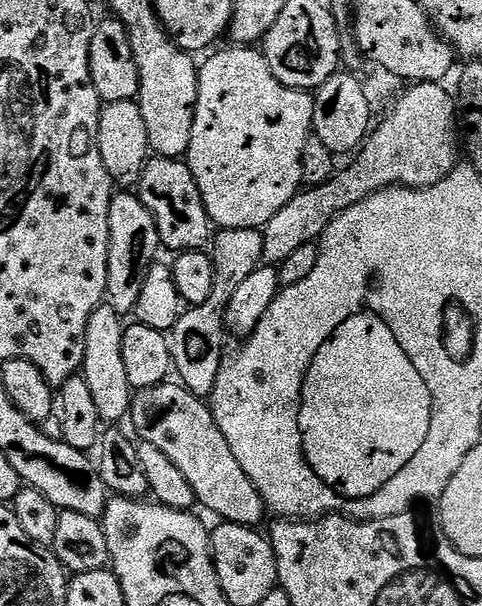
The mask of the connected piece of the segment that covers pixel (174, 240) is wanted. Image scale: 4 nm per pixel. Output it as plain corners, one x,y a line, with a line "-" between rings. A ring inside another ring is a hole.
149,157
147,164
138,183
138,193
142,204
150,208
150,216
158,224
161,243
168,246
172,252
183,252
185,250
203,251
209,245
210,239
214,234
214,223
206,212
206,204
202,200
202,192
198,192
198,184
192,175
192,169
189,168
187,161
179,158
157,158

